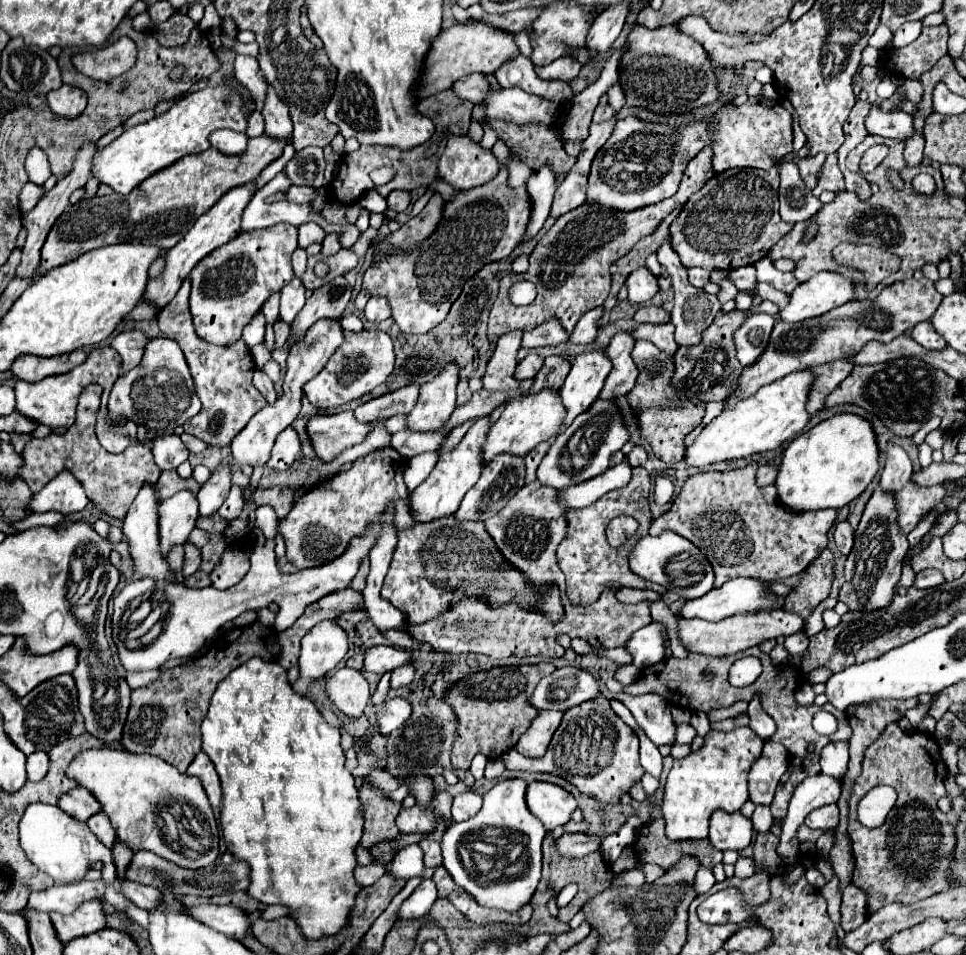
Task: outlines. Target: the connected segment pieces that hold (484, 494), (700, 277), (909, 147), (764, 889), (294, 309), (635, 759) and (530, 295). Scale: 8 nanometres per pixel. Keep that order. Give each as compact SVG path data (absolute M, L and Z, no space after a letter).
M509 455L495 457L495 461L483 469L479 481L463 497L459 509L455 511L457 521L485 521L485 519L493 517L495 513L499 513L507 505L507 501L513 497L513 493L517 493L523 485L525 485L523 459L521 457L509 457Z
M697 267L689 269L689 283L691 283L693 287L703 287L705 283L709 283L709 271L697 269Z
M917 131L911 137L905 139L905 151L903 151L903 155L905 155L905 161L907 161L909 167L921 163L921 159L923 159L923 147L925 147L925 139Z
M765 871L755 873L753 877L749 877L745 881L731 877L723 885L725 887L737 887L743 893L747 905L761 905L770 898L769 875Z
M293 277L281 289L281 319L285 323L293 323L303 305L305 305L305 287L299 277Z
M603 697L589 699L569 711L565 711L559 729L555 731L547 753L541 759L521 757L515 749L509 749L503 757L507 769L529 771L529 773L551 773L567 779L587 797L601 803L619 803L621 795L643 777L639 763L639 739L631 727L627 727L619 715L611 709Z
M519 281L511 287L511 301L533 301L535 295L535 285L529 281Z

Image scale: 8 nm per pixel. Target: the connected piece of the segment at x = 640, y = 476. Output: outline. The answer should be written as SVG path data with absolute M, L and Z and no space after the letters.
M633 467L633 477L631 481L615 491L609 491L607 495L603 495L599 501L595 501L593 505L585 507L585 509L569 509L565 513L567 517L567 535L561 541L561 545L557 547L557 561L561 571L565 573L567 579L567 597L573 603L593 603L599 599L599 595L605 589L621 589L621 587L633 587L633 589L651 589L659 595L665 593L665 589L661 585L649 583L641 577L637 577L635 573L629 573L627 567L627 547L619 547L613 549L607 543L605 537L605 527L609 525L611 519L619 517L619 515L631 515L639 521L639 527L635 531L635 539L641 539L641 535L645 537L649 533L649 525L651 525L651 515L649 515L649 491L651 491L651 481L649 481L649 473L643 467Z

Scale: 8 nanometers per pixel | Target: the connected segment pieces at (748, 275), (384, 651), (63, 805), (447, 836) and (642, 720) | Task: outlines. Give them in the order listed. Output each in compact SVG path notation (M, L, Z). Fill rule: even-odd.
M749 265L749 267L733 269L733 271L731 271L731 279L733 279L733 283L735 283L735 287L737 287L739 291L751 291L751 289L755 289L755 285L757 285L755 267Z
M373 645L365 653L363 671L383 675L387 671L393 671L395 667L405 665L405 663L411 663L409 651L397 651L397 649L387 647L387 645Z
M69 789L65 791L59 801L57 807L61 811L65 811L67 815L71 815L77 821L87 821L91 815L95 815L97 811L101 811L101 807L97 805L97 799L89 793L85 793L83 789Z
M509 779L495 783L485 795L483 795L483 807L481 811L461 823L453 823L441 837L441 855L451 861L445 861L443 867L449 871L453 881L463 887L481 907L489 909L501 909L515 913L523 905L527 905L539 885L541 879L541 843L545 837L545 827L537 817L533 817L525 805L525 781L521 779Z
M600 682L602 695L608 700L617 699L631 711L637 725L645 731L645 735L657 745L673 745L675 743L675 723L671 719L671 705L659 695L641 695L629 697L626 693L613 693L607 690L604 682Z

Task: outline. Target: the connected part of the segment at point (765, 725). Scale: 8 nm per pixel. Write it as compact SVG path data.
M758 695L749 702L747 714L749 716L748 726L762 739L766 740L776 731L775 722L764 711Z

